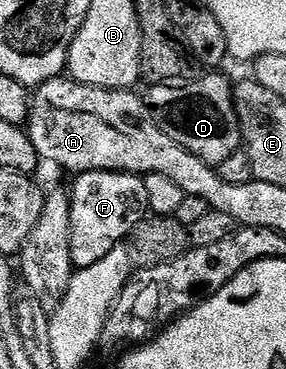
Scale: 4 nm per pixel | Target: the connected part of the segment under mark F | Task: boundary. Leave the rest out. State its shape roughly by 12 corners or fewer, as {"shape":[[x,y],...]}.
{"shape":[[82,171],[70,186],[70,253],[102,261],[149,214],[143,178]]}

